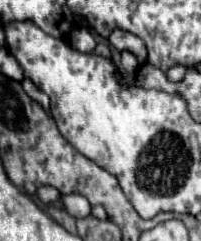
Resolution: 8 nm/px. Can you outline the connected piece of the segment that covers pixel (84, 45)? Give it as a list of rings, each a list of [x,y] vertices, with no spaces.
[[[77,27],[77,29],[73,29],[71,31],[71,35],[69,35],[69,43],[75,47],[75,49],[79,49],[81,53],[93,53],[95,51],[95,39],[93,39],[93,35],[89,33],[89,29],[85,29],[85,27]]]

